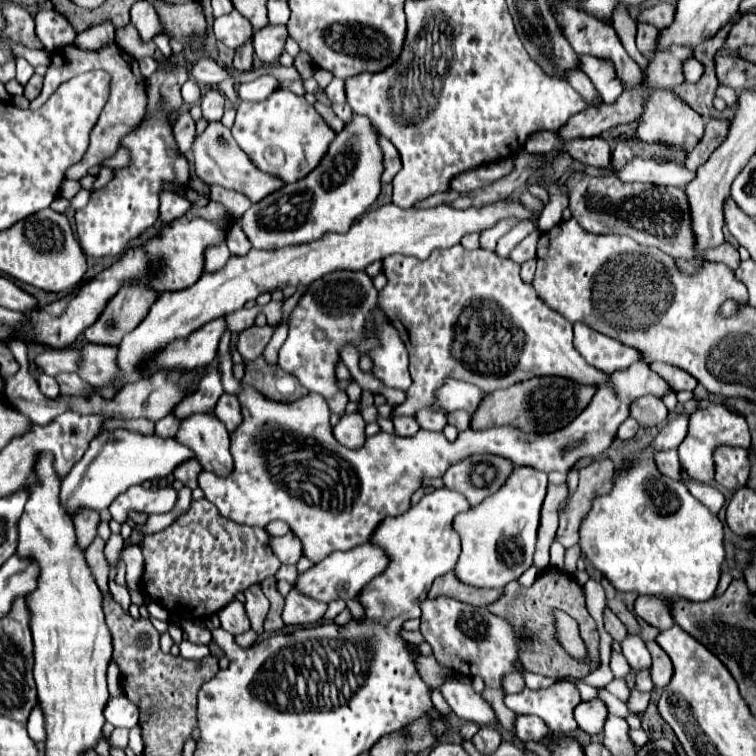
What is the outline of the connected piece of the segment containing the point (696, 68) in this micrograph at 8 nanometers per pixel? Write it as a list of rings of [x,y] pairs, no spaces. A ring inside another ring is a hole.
[[[689,58],[689,60],[683,64],[683,72],[685,72],[687,82],[697,82],[697,80],[701,78],[703,70],[705,70],[703,64],[701,64],[699,60],[695,60],[695,58]]]

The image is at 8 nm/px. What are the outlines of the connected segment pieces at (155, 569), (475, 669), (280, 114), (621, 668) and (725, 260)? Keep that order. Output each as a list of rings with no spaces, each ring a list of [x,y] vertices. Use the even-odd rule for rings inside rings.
[[[193,500],[187,514],[179,516],[169,528],[147,534],[143,540],[143,556],[145,556],[145,572],[143,572],[143,584],[141,588],[161,606],[165,606],[175,616],[189,616],[193,620],[209,618],[211,614],[219,612],[223,606],[227,606],[237,592],[247,590],[251,584],[259,584],[261,580],[275,576],[281,562],[271,552],[269,546],[269,534],[263,528],[253,526],[241,526],[231,520],[223,520],[219,516],[217,508],[209,500]]]
[[[427,598],[421,604],[421,634],[431,644],[435,660],[463,676],[481,676],[487,688],[503,690],[503,676],[509,672],[523,674],[519,662],[521,642],[531,642],[527,628],[515,630],[509,620],[491,614],[487,608],[463,604],[453,598]]]
[[[281,88],[271,92],[271,96],[263,102],[241,102],[231,132],[239,148],[251,156],[253,164],[261,172],[279,176],[283,184],[291,184],[307,176],[321,162],[335,138],[335,132],[305,98]]]
[[[611,652],[611,670],[613,670],[615,678],[625,678],[631,672],[625,656],[621,656],[619,652]]]
[[[725,242],[719,248],[711,248],[711,252],[703,252],[703,260],[721,262],[721,264],[727,264],[731,270],[735,270],[739,266],[739,252],[735,246]]]

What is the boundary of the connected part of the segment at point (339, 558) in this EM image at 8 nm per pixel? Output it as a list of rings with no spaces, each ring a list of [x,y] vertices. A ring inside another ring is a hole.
[[[363,544],[363,546],[351,548],[347,552],[333,552],[323,562],[319,562],[311,570],[303,572],[299,576],[299,582],[295,588],[321,602],[333,602],[337,598],[351,600],[351,598],[359,596],[359,592],[373,580],[373,576],[379,576],[381,572],[385,572],[387,564],[389,564],[389,556],[387,556],[387,552],[383,552],[383,548],[379,548],[375,544]]]

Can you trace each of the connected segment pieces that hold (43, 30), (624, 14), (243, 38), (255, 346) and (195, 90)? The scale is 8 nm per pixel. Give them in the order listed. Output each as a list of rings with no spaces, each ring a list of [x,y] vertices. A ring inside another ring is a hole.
[[[41,8],[37,12],[35,34],[39,36],[47,52],[55,52],[67,44],[73,44],[77,38],[77,32],[73,30],[73,26],[51,8]]]
[[[619,4],[612,16],[612,26],[617,32],[617,35],[624,46],[629,56],[637,62],[637,64],[645,69],[651,58],[653,58],[654,54],[651,56],[643,56],[636,47],[636,32],[637,32],[637,24],[630,17],[629,11],[626,6],[623,4]]]
[[[233,10],[233,12],[225,14],[225,16],[215,18],[215,22],[213,22],[213,34],[227,48],[235,50],[235,48],[243,46],[251,38],[253,28],[251,28],[251,24],[237,10]]]
[[[251,326],[243,330],[239,336],[239,354],[243,356],[243,360],[251,362],[257,356],[261,356],[267,342],[271,340],[271,334],[273,334],[273,326],[263,326],[263,328]]]
[[[189,78],[189,80],[183,84],[183,100],[189,102],[189,104],[195,104],[195,102],[199,102],[199,98],[201,98],[199,86],[197,86],[197,82],[195,82],[193,78]]]

